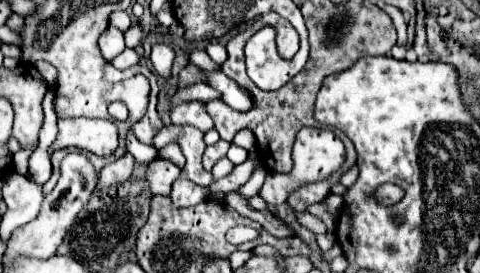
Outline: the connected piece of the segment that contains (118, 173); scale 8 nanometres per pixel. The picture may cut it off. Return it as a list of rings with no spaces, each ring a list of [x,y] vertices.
[[[126,152],[114,164],[108,164],[106,168],[102,168],[98,188],[104,188],[104,182],[124,182],[126,178],[130,178],[132,168],[134,168],[134,156],[130,152]]]

